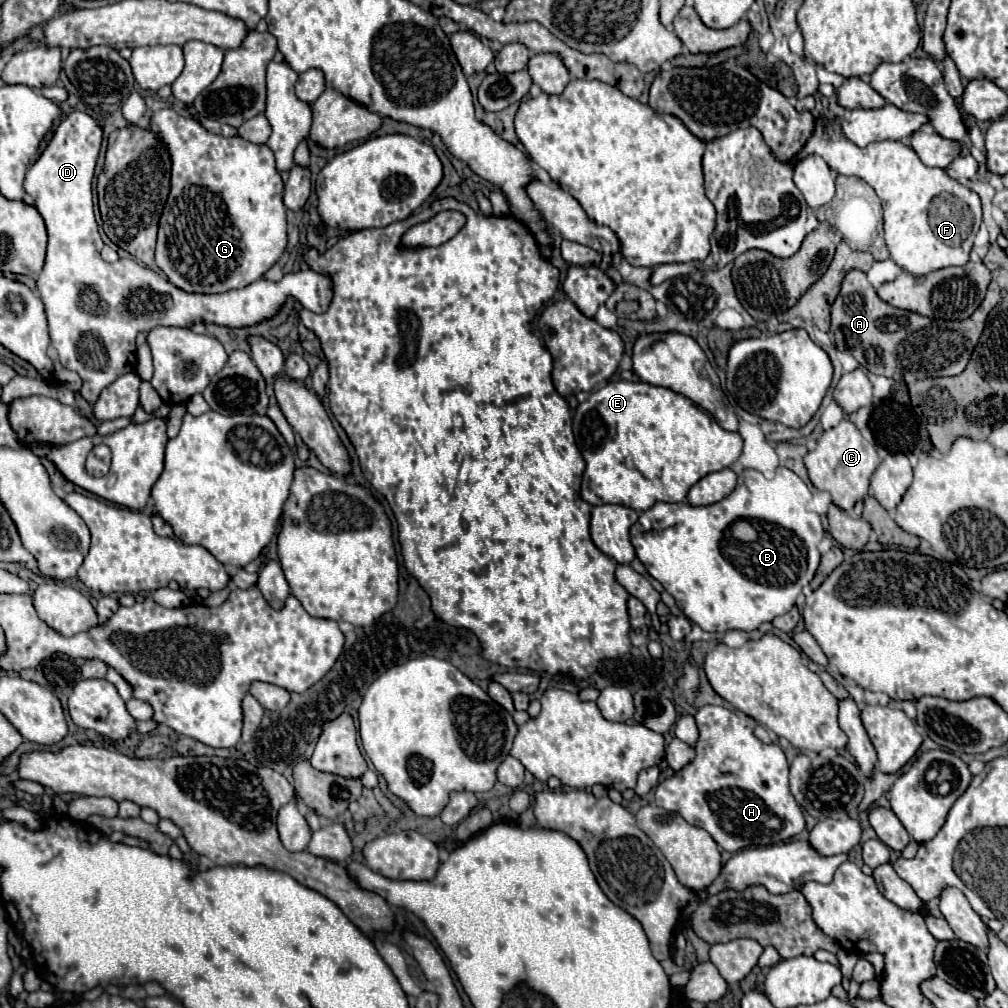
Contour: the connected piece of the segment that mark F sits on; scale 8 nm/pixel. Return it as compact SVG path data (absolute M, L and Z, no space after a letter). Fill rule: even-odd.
M818 119L814 135L796 161L818 153L838 175L852 175L864 179L880 197L884 205L884 239L890 259L914 277L924 277L932 271L966 265L974 241L974 229L980 225L982 207L980 197L968 187L952 181L944 169L926 167L918 155L900 141L878 141L868 147L856 147L848 139L826 139Z

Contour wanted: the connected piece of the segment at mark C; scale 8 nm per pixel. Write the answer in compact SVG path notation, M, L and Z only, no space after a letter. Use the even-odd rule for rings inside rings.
M840 421L836 427L824 431L818 441L818 447L804 457L812 485L818 491L826 491L832 497L832 503L842 511L852 511L854 503L868 493L870 477L880 465L878 453L872 443L868 443L860 431L850 421Z

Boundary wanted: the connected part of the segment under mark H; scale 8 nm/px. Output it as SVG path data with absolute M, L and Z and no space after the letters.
M704 705L696 715L696 725L700 731L700 739L696 743L696 757L690 765L686 765L674 777L662 781L656 789L656 805L666 811L674 811L682 815L690 825L700 827L712 835L712 839L730 853L736 853L746 847L764 847L772 843L782 843L790 837L796 837L804 831L806 819L790 793L788 783L788 761L780 745L766 745L754 737L752 725L740 717L738 713Z

